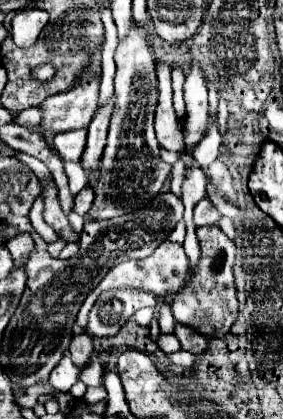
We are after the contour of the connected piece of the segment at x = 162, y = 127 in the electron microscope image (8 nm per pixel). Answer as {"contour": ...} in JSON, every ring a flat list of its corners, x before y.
{"contour":[[157,63,157,77,159,77,159,103,157,103,157,111,155,111,157,141,163,149,181,151,181,149,185,149,185,141,183,141,183,131,177,129,177,117,173,111,169,67,163,63]]}

